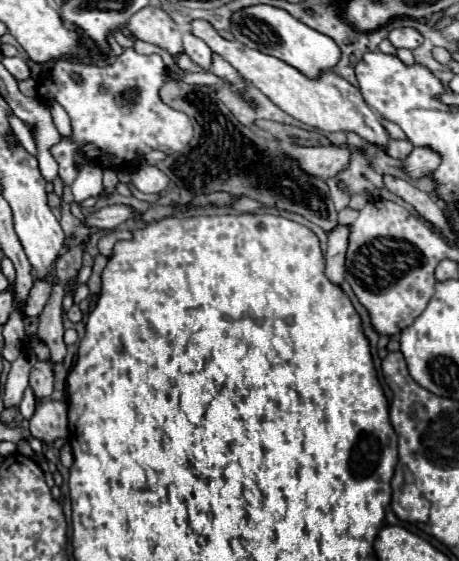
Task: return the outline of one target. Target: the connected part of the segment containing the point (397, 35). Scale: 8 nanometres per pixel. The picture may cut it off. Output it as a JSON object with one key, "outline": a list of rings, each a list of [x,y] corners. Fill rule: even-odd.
{"outline":[[[404,27],[404,29],[392,29],[388,35],[388,41],[396,47],[396,49],[416,49],[422,43],[422,35],[416,29]]]}

